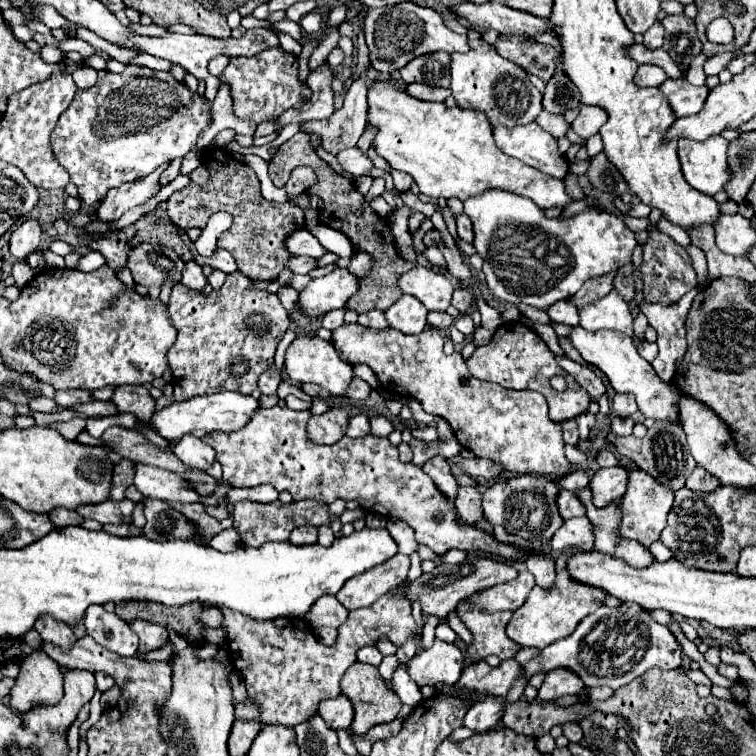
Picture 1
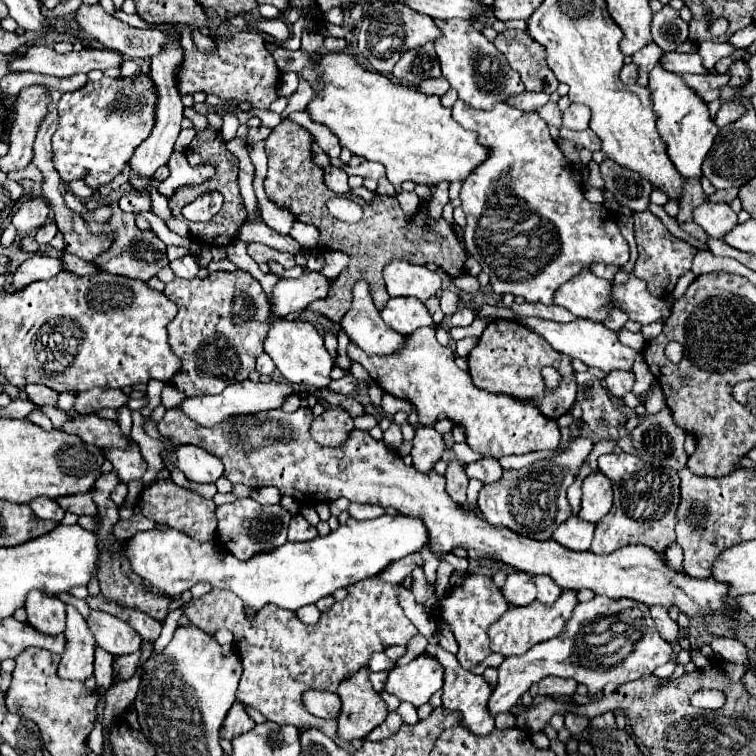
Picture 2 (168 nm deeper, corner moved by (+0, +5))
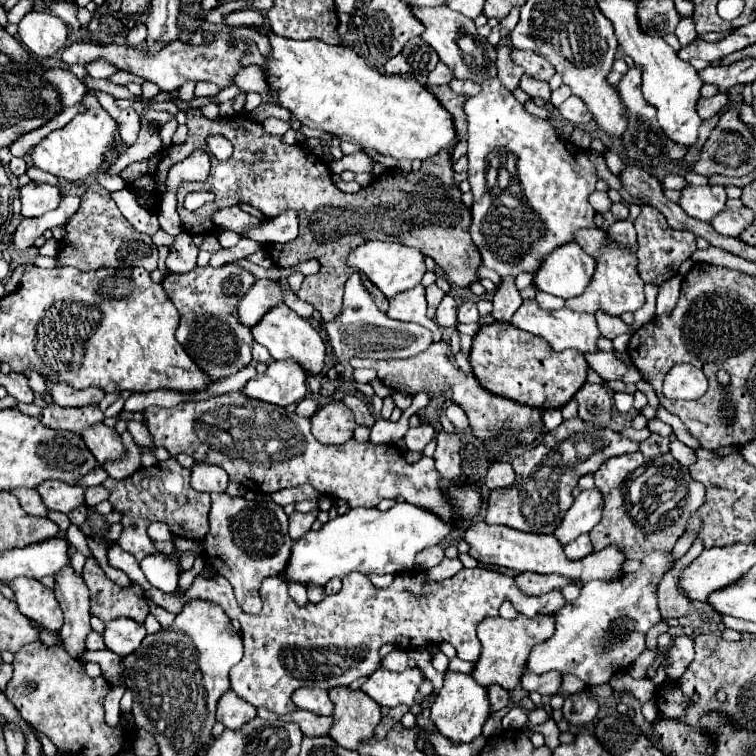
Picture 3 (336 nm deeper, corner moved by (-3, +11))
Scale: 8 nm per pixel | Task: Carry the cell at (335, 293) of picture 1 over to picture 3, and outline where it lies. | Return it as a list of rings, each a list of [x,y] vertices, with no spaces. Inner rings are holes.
[[[258,279],[240,301],[240,321],[244,321],[244,325],[248,327],[254,327],[278,303],[284,303],[280,281]]]

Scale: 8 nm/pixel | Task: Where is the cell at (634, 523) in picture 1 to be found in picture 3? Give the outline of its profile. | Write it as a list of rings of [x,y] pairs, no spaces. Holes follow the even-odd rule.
[[[640,451],[624,453],[612,457],[600,465],[594,473],[596,487],[604,493],[604,513],[596,529],[590,531],[594,551],[600,551],[608,545],[618,545],[624,549],[628,559],[642,559],[654,551],[672,551],[678,537],[684,533],[684,525],[690,513],[704,503],[704,487],[698,481],[692,481],[688,469],[680,465],[674,457],[668,465],[654,465],[652,457],[644,457]],[[642,465],[658,471],[658,481],[650,481],[650,491],[624,491],[628,477]],[[672,465],[672,477],[670,477]]]

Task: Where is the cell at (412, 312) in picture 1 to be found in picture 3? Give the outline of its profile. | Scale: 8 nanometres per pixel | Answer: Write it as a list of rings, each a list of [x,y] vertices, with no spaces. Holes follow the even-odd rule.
[[[416,285],[408,291],[402,291],[394,297],[390,297],[390,307],[388,307],[388,317],[398,319],[398,321],[412,321],[418,323],[434,333],[434,341],[440,341],[440,329],[434,319],[428,319],[426,315],[426,297],[424,297],[424,287]]]

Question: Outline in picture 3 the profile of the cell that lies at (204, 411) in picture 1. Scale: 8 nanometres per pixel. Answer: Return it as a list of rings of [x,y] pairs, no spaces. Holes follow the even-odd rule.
[[[272,361],[264,373],[252,377],[244,385],[242,395],[278,407],[288,407],[290,403],[304,399],[306,373],[300,365],[292,365],[292,361]]]

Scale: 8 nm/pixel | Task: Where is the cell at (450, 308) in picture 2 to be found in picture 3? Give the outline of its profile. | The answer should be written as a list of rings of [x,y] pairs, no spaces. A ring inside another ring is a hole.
[[[446,295],[442,299],[442,303],[438,305],[438,311],[436,311],[436,321],[438,325],[442,327],[452,327],[456,323],[456,311],[458,311],[458,303],[452,295]]]

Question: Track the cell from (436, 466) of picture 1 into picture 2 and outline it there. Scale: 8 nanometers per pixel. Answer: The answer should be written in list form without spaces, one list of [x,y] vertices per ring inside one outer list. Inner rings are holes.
[[[419,425],[413,437],[413,449],[411,449],[411,457],[413,457],[413,465],[417,471],[431,471],[433,463],[437,459],[441,459],[445,451],[445,443],[441,433],[437,433],[433,427],[423,427]]]

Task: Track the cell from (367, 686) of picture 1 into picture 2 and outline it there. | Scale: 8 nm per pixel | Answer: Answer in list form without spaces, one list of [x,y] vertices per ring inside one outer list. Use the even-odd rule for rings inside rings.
[[[361,669],[357,671],[351,679],[341,681],[337,695],[341,699],[341,713],[337,717],[337,735],[343,741],[355,741],[355,739],[365,739],[377,725],[383,723],[383,719],[387,717],[387,705],[381,699],[381,695],[371,687],[369,683],[369,669]]]

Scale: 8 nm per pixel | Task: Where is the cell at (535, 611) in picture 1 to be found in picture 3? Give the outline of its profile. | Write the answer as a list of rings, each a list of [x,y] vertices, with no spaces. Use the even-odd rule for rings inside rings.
[[[520,613],[516,619],[486,617],[478,625],[478,639],[482,641],[482,655],[472,671],[472,677],[484,687],[498,683],[504,689],[512,691],[520,683],[520,675],[524,673],[524,661],[528,659],[532,645],[546,641],[552,633],[554,633],[554,615],[526,617]]]

